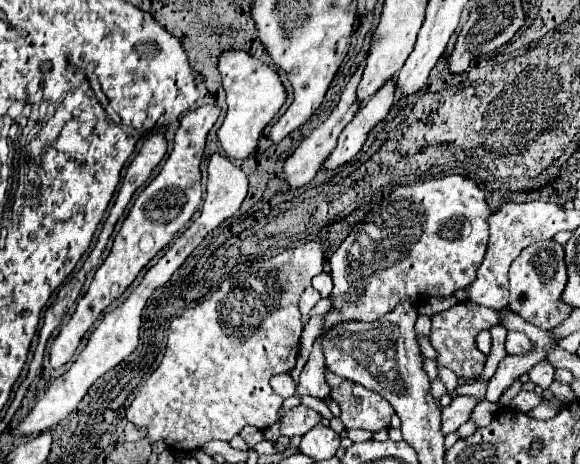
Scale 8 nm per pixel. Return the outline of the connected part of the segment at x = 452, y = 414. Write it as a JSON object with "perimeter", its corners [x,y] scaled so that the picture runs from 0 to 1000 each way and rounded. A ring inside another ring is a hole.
{"perimeter":[[[784,853],[781,866],[760,879],[760,931],[771,940],[784,931],[798,909],[809,905],[812,884],[819,879],[822,862],[812,853]]]}

